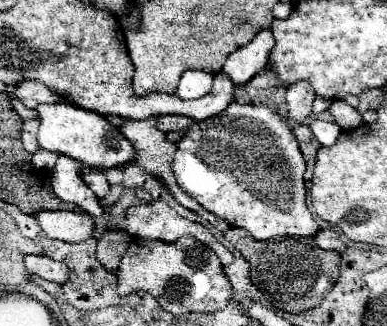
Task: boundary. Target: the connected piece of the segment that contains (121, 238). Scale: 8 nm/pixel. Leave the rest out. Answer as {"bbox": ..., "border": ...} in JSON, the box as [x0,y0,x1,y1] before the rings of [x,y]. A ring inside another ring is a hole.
{"bbox":[96,231,132,271],"border":[[[112,231],[112,233],[104,233],[98,239],[98,251],[96,257],[98,261],[108,269],[108,271],[116,271],[118,263],[124,255],[124,251],[128,249],[132,237],[124,231]]]}

